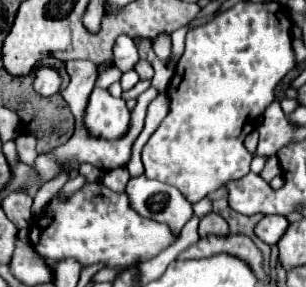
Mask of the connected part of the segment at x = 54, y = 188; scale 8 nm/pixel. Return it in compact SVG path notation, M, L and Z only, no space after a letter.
M63 171L63 175L59 175L59 177L47 181L47 183L39 189L39 193L35 195L33 207L31 207L33 219L37 219L37 217L43 215L43 207L45 207L45 205L55 197L55 193L57 193L65 183L67 183L67 179L69 179L69 171Z

